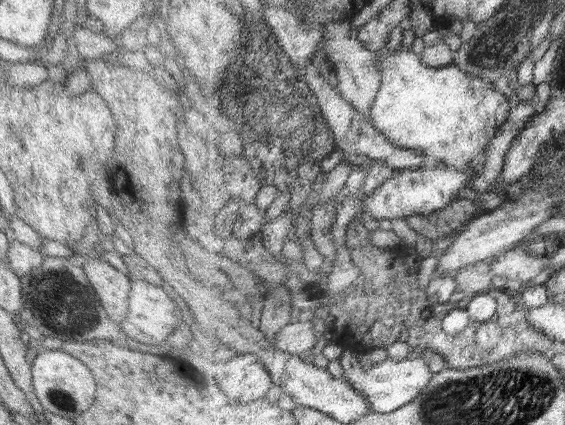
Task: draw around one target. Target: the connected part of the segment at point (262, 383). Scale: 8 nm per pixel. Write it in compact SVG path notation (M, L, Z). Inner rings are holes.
M238 353L222 368L226 372L218 376L218 384L234 402L260 400L273 386L271 372L256 354Z

